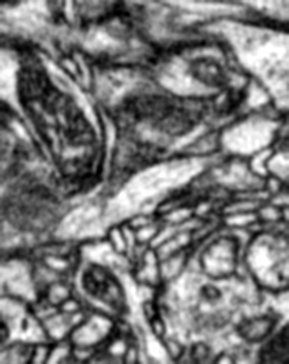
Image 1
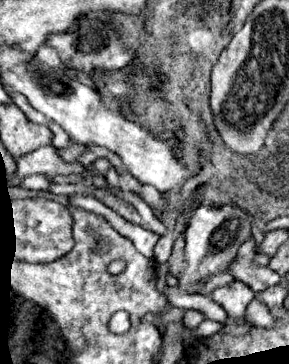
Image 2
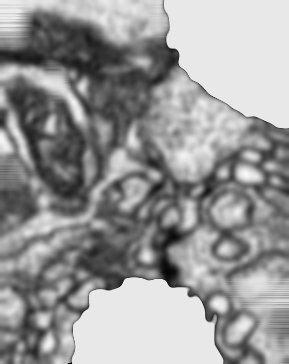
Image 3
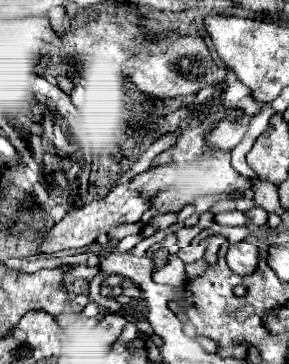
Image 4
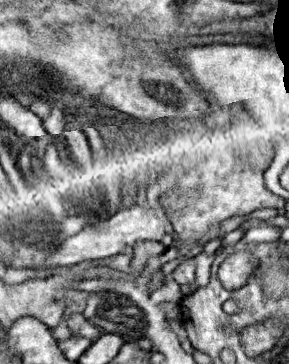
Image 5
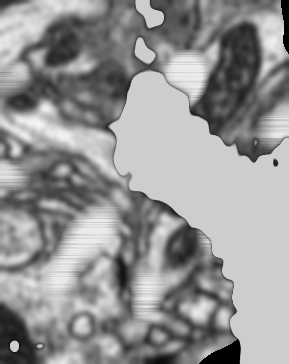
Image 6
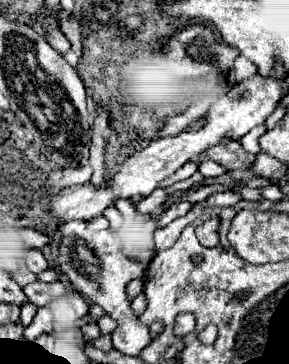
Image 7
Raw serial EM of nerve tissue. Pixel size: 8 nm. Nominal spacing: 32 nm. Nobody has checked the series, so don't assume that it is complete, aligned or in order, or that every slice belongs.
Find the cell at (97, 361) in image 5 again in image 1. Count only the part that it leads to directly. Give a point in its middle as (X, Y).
(87, 336)

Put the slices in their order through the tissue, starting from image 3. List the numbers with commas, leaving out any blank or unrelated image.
3, 5, 4, 1, 7, 6, 2

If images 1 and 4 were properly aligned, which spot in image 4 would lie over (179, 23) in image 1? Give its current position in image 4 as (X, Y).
(163, 22)

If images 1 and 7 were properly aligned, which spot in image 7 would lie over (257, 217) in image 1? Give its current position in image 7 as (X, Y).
(243, 197)

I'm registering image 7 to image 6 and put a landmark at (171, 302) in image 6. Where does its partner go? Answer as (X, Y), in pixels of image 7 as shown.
(91, 308)

